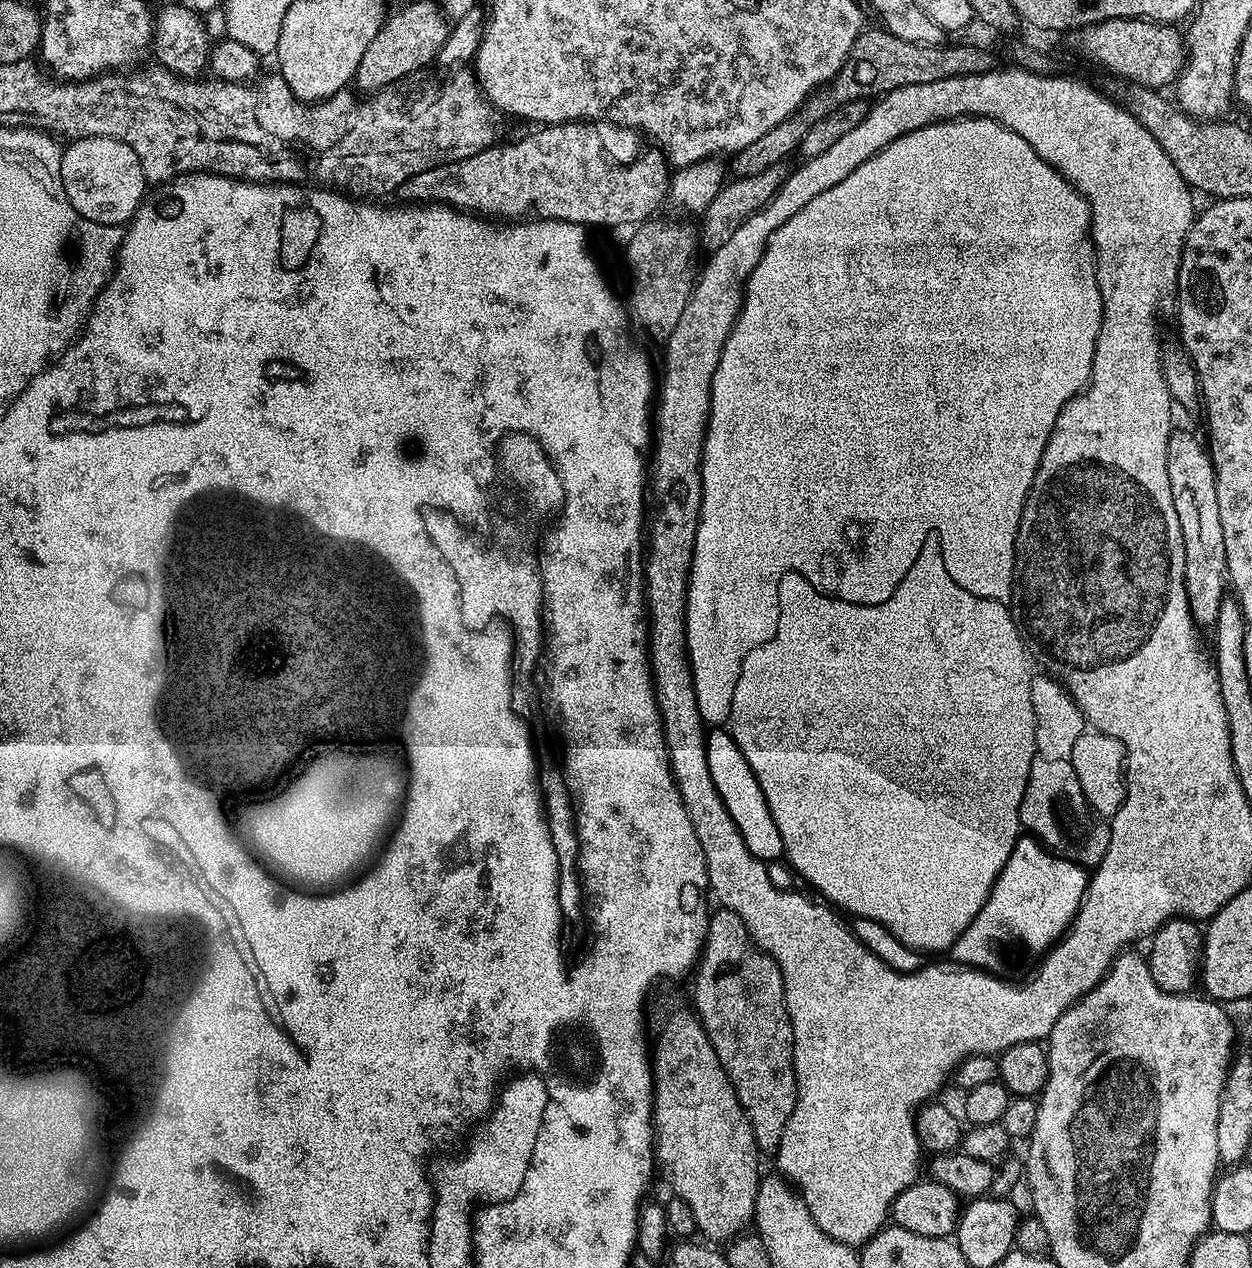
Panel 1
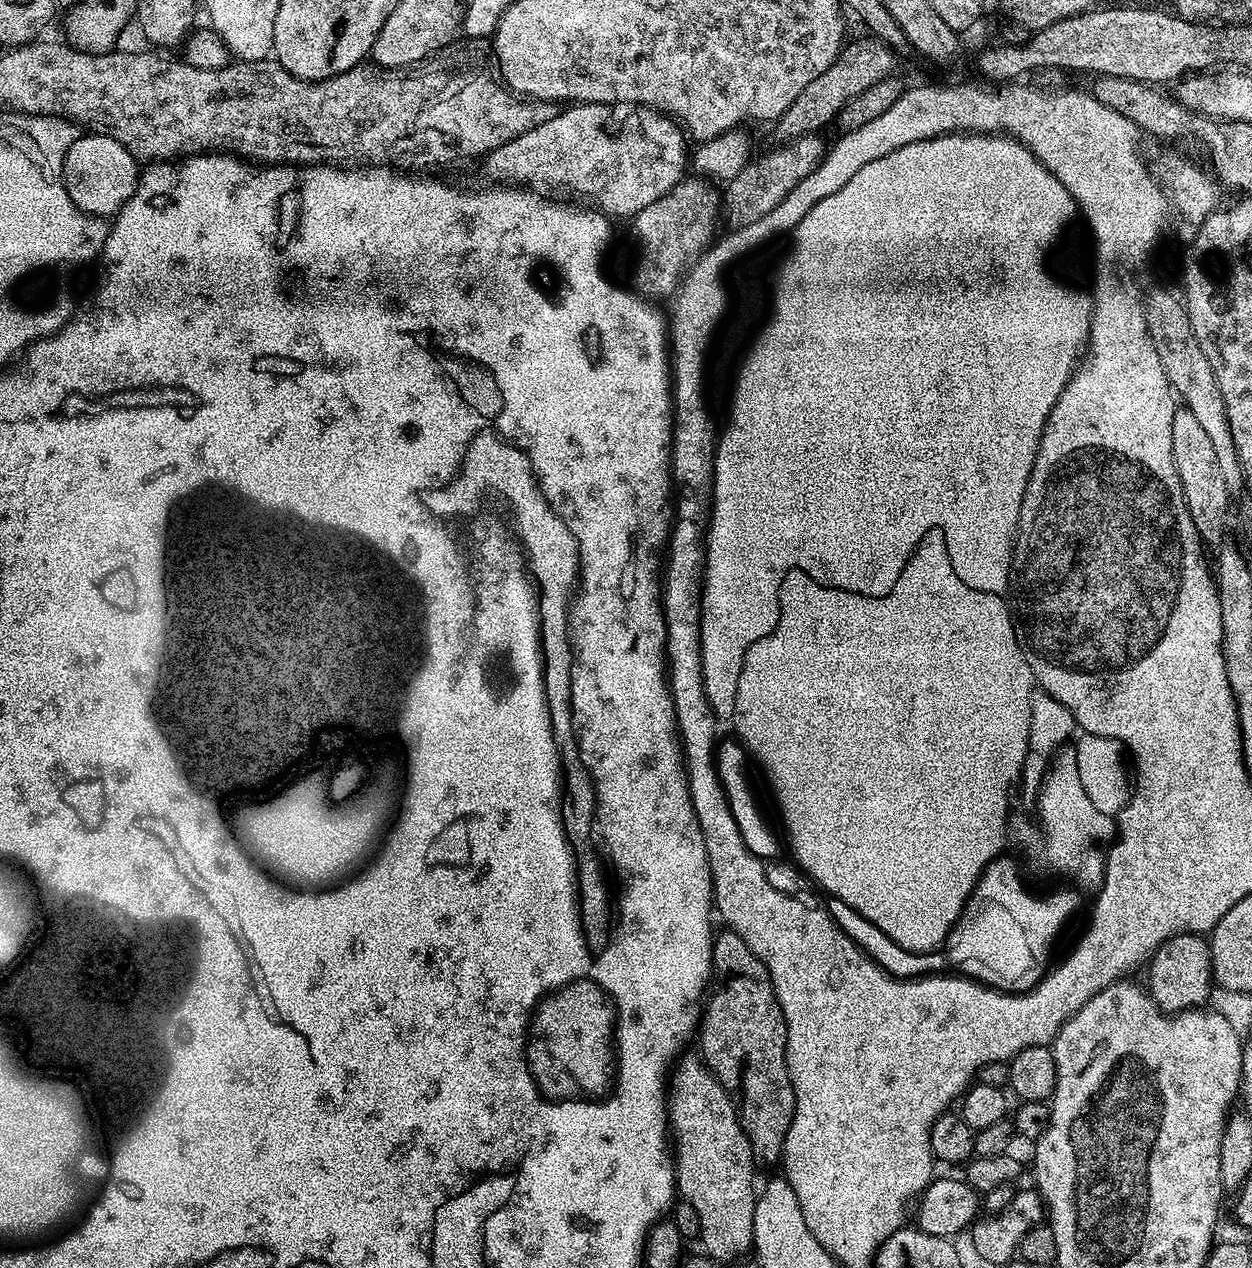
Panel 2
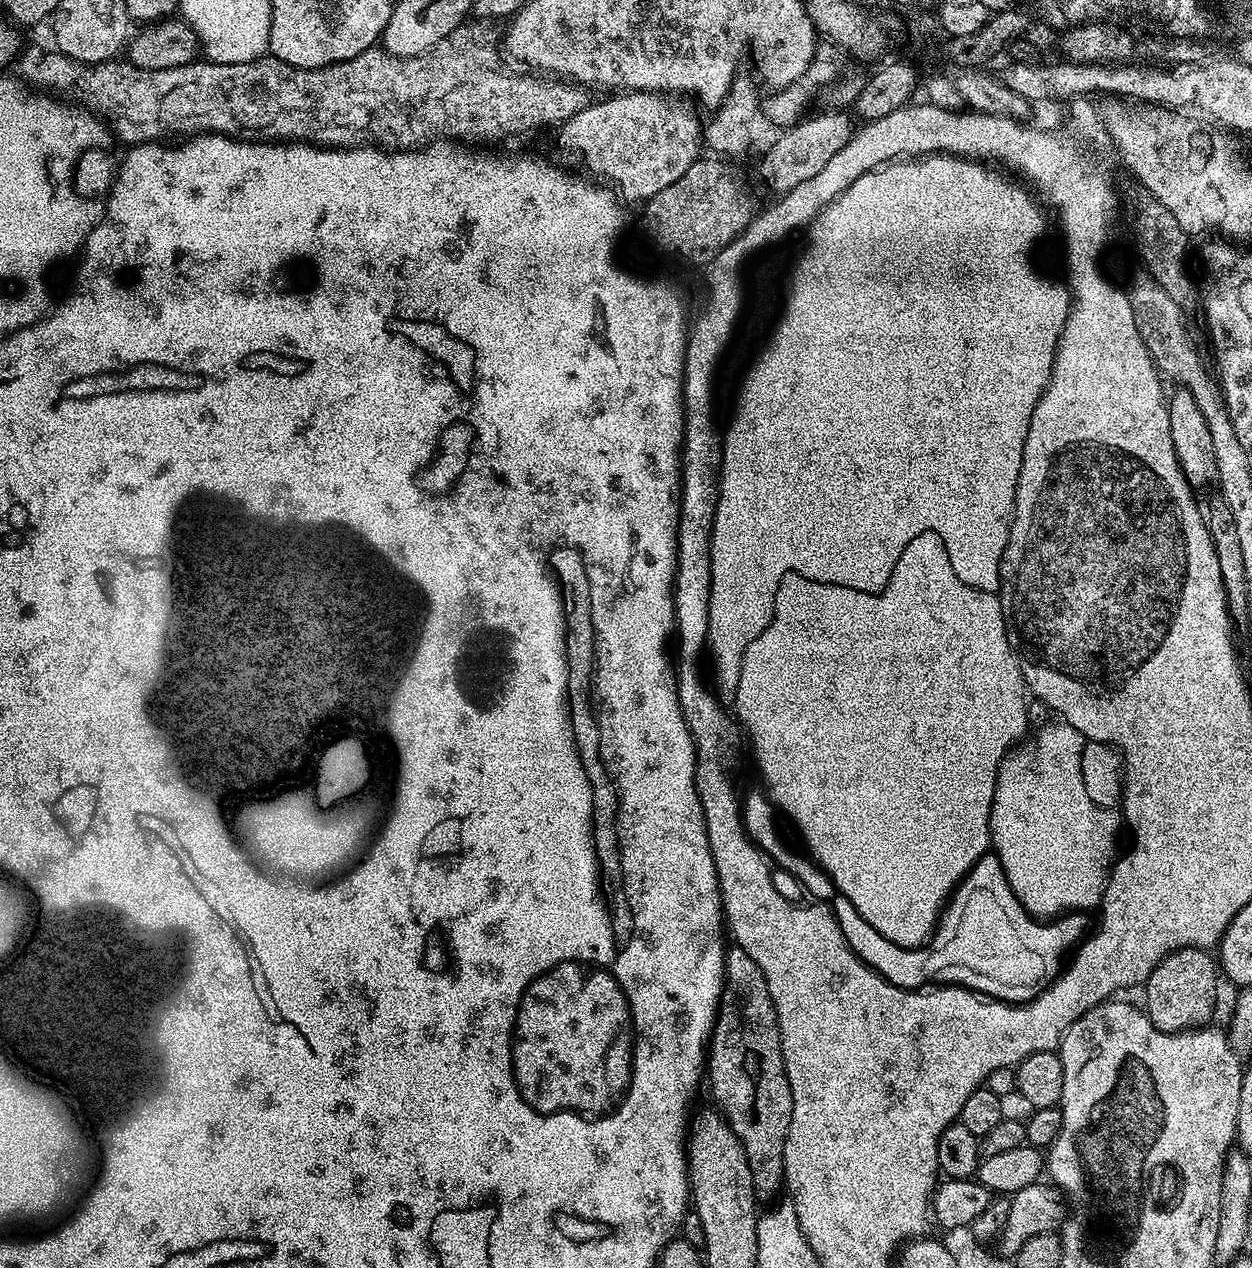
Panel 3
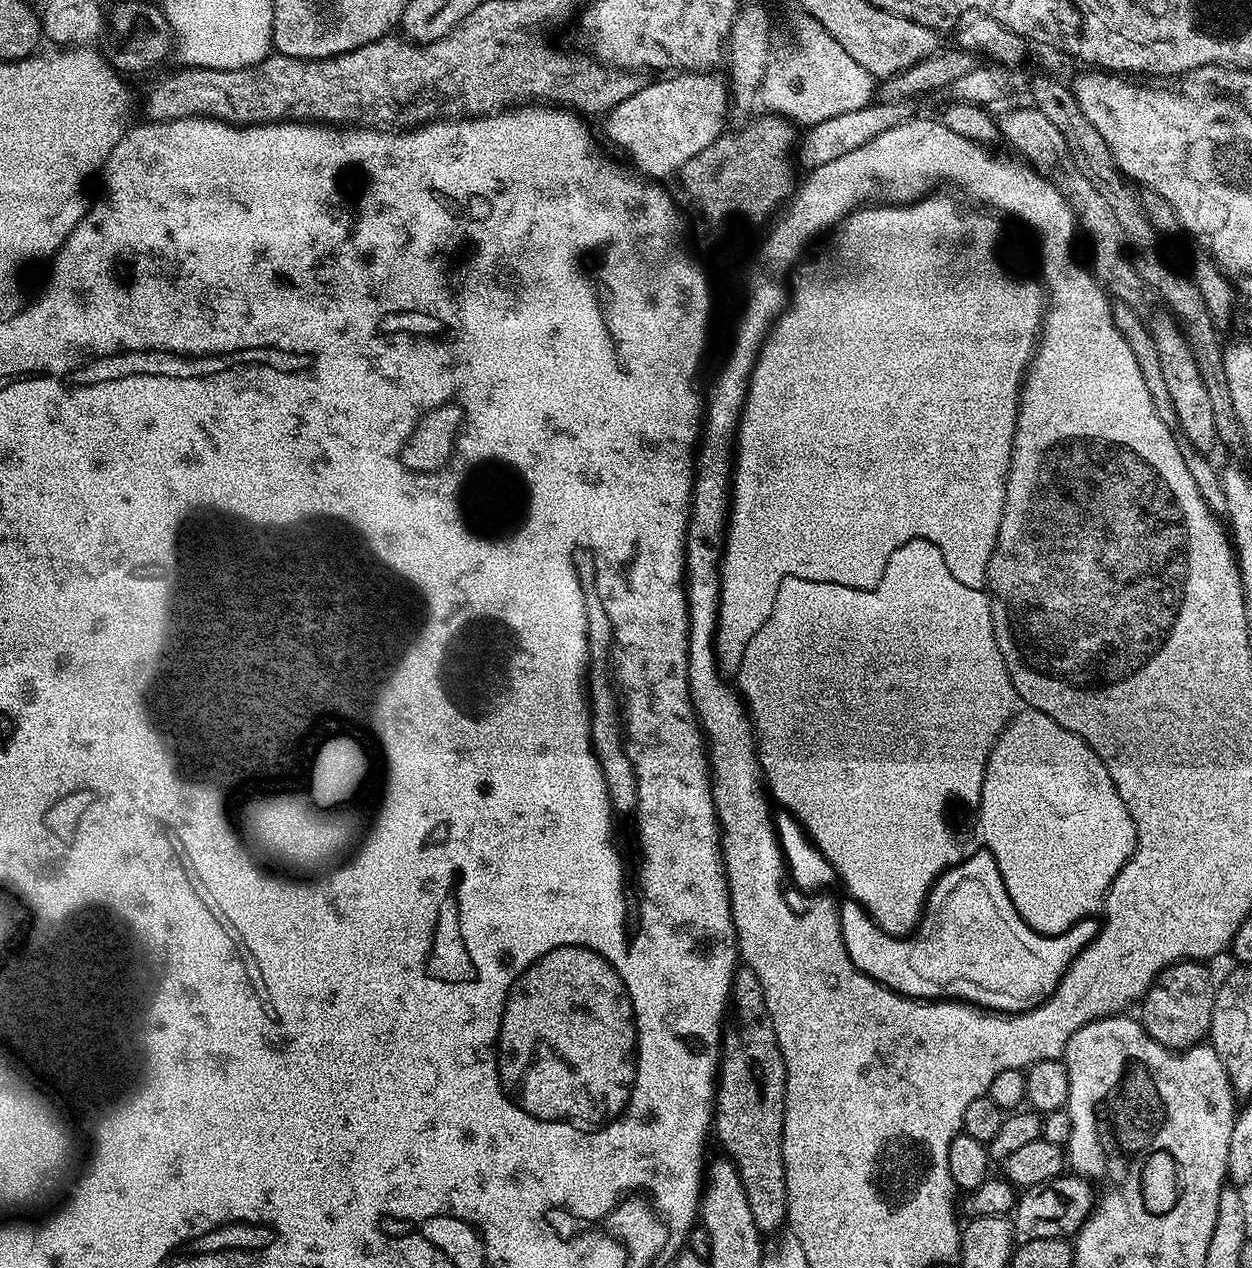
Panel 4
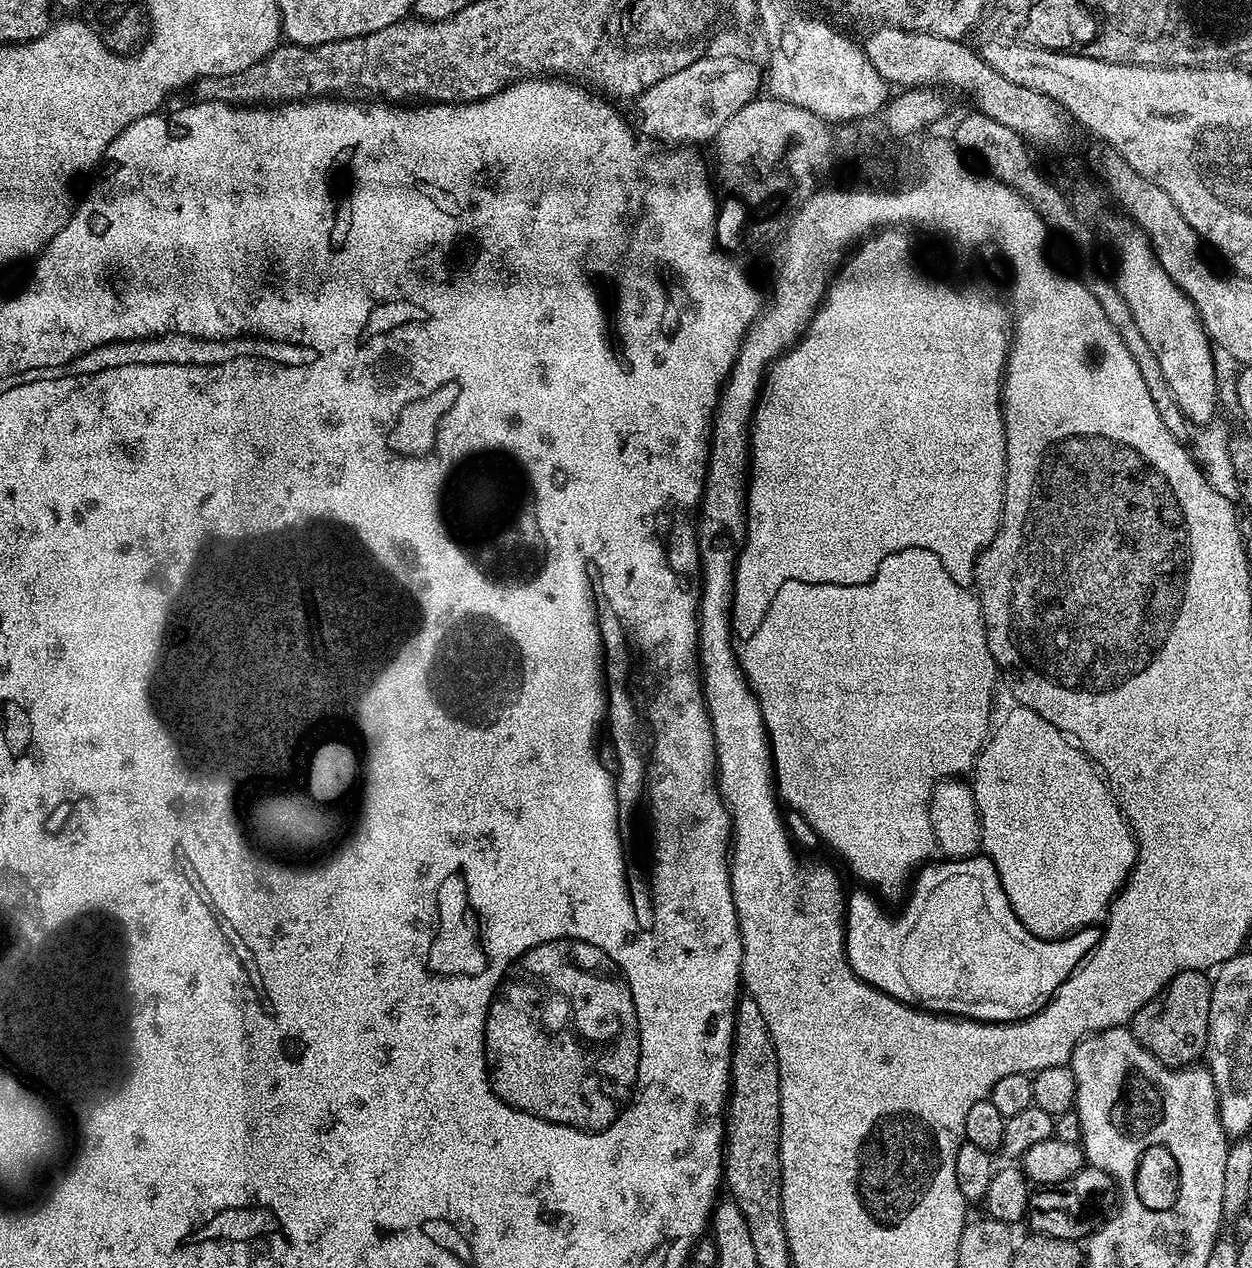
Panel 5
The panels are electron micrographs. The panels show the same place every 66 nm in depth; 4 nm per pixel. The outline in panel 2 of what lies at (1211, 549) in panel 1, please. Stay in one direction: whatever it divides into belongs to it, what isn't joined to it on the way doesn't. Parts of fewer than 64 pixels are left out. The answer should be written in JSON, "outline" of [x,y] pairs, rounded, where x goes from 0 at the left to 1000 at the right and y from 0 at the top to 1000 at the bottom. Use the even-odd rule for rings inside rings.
{"outline":[[[940,321],[938,326],[938,336],[935,345],[938,371],[941,372],[941,380],[944,382],[944,390],[947,402],[955,416],[955,420],[962,430],[974,430],[978,425],[978,409],[981,407],[982,389],[976,377],[976,370],[973,368],[973,361],[970,358],[970,351],[963,338],[950,326],[947,321]],[[978,423],[978,424],[977,424]]]}

